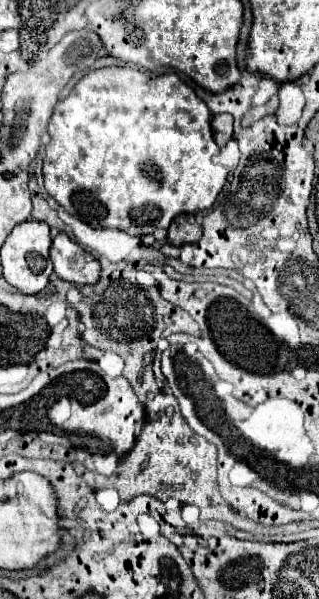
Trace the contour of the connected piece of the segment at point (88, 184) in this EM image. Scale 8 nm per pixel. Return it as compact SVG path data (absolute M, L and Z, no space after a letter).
M112 66L112 68L100 68L94 72L88 72L72 88L72 92L56 104L50 124L48 124L48 134L50 134L50 142L46 144L46 156L44 156L44 188L70 216L80 218L82 222L90 224L92 228L118 228L132 236L152 234L156 228L168 228L170 220L178 214L194 214L198 210L210 208L212 202L216 200L216 196L220 194L220 190L226 182L226 176L228 176L228 170L222 164L218 164L218 160L216 160L216 156L220 154L220 148L216 146L216 142L212 138L208 106L174 72L150 76L146 72L140 72L140 70L134 70L128 66Z

